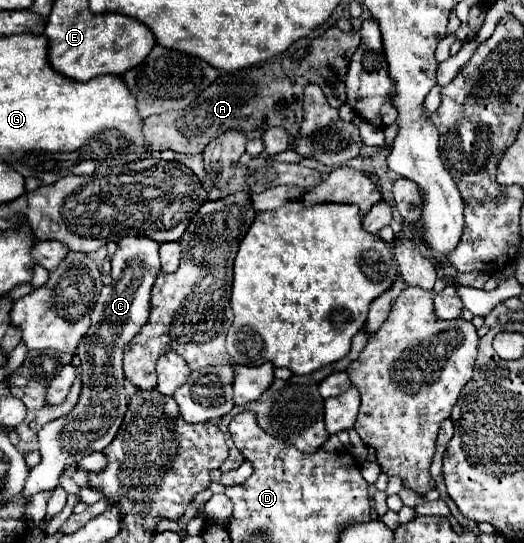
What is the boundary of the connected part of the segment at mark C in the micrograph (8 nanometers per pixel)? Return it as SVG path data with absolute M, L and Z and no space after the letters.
M124 236L118 242L118 250L112 256L112 286L102 288L96 308L92 312L92 324L88 328L88 342L78 346L76 356L80 358L80 378L82 392L76 406L62 418L44 424L38 430L40 454L42 460L34 468L30 468L22 498L30 498L42 490L54 490L58 486L58 478L68 464L82 460L92 452L104 450L112 436L116 436L124 412L126 412L126 394L124 394L124 370L122 356L124 346L140 332L140 328L148 322L150 316L150 290L160 272L158 260L158 242L152 238L140 236Z

